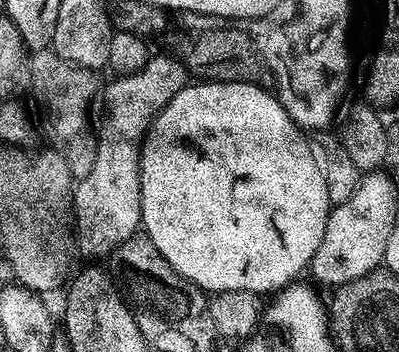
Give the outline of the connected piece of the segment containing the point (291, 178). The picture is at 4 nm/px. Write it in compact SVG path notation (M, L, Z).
M204 80L194 81L187 84L180 92L173 97L167 105L159 112L159 116L153 119L149 130L145 133L145 140L141 143L141 226L143 233L151 240L151 244L155 244L155 248L159 248L159 252L167 260L167 264L171 264L171 268L175 268L175 272L193 282L198 288L206 292L216 292L219 290L250 290L251 293L258 296L268 295L270 292L276 292L282 286L288 285L298 277L297 274L301 269L308 267L312 263L315 252L319 248L319 244L323 240L323 232L327 228L327 220L329 219L329 211L331 203L327 196L327 184L323 180L323 176L319 172L319 168L315 165L315 156L311 156L311 148L309 147L309 138L306 131L294 122L293 118L286 112L285 106L276 93L264 90L264 85L255 82L207 82Z

